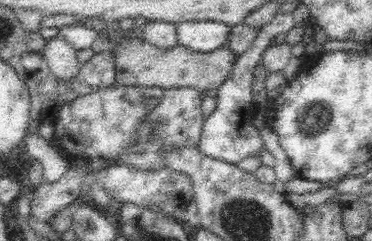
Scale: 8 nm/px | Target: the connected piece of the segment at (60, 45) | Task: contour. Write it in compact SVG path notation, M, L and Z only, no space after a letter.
M52 37L42 51L50 70L60 79L71 80L80 63L76 58L77 50L72 48L62 37Z

